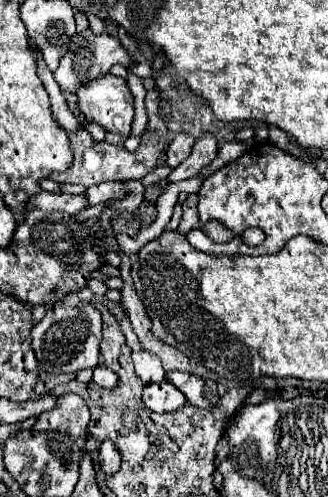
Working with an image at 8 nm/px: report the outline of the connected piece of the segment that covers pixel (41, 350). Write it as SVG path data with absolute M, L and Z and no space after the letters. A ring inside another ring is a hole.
M58 302L32 328L32 348L36 352L40 368L48 374L64 374L64 372L78 372L82 368L96 368L98 356L100 356L100 348L98 348L100 340L102 340L102 318L100 318L100 312L92 304L78 304L78 306L70 308L62 302Z

